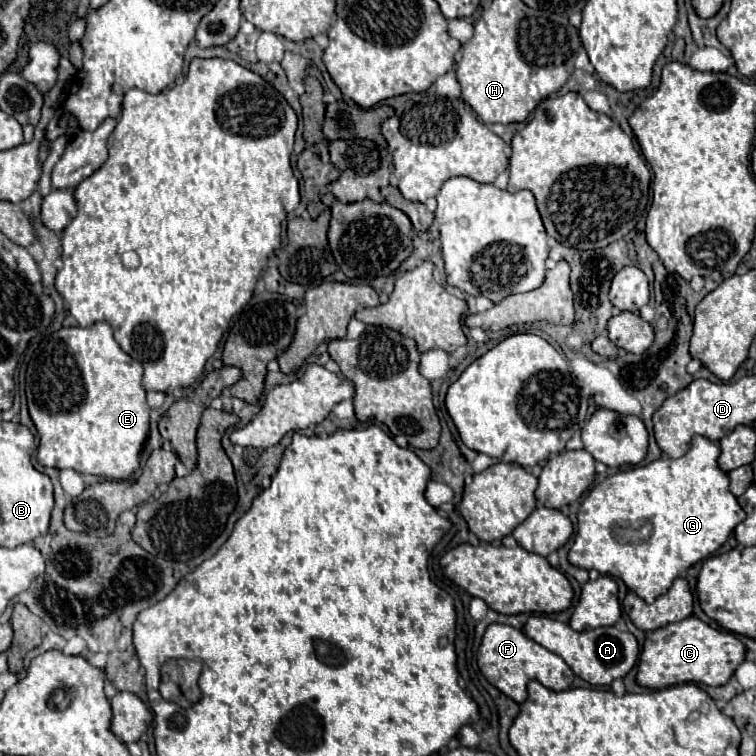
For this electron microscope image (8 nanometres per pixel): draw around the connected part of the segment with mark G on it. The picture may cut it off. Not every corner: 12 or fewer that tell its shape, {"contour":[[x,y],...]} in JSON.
{"contour":[[697,435],[607,477],[569,561],[647,603],[745,519]]}

